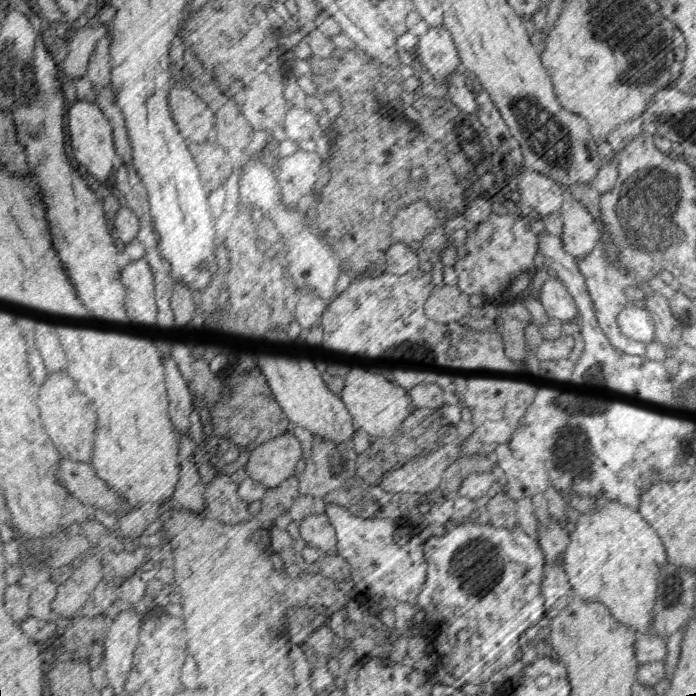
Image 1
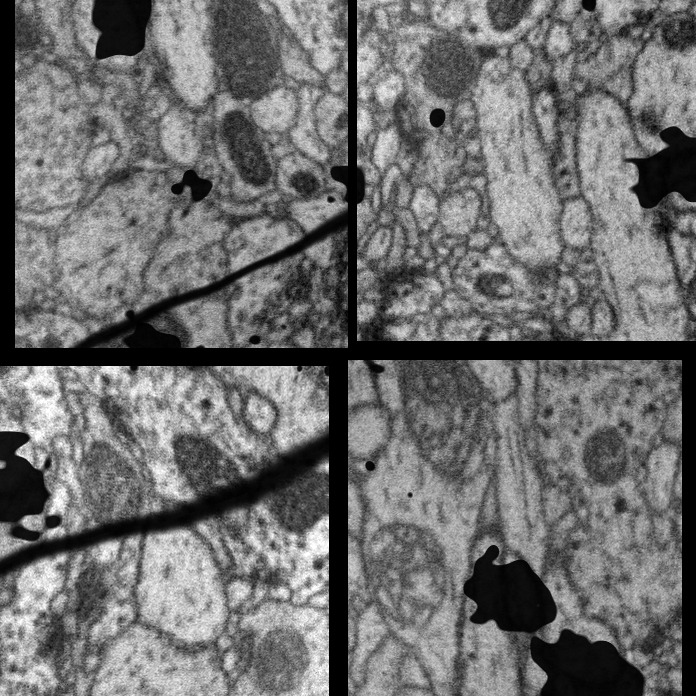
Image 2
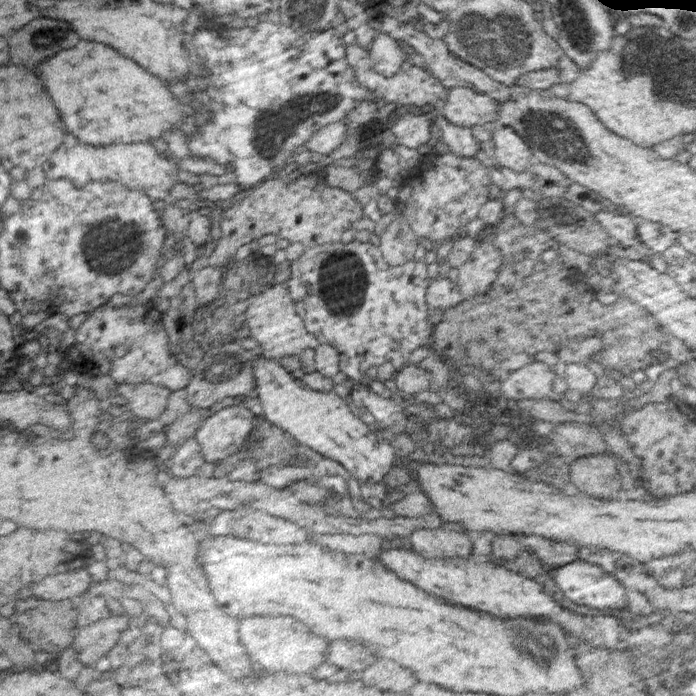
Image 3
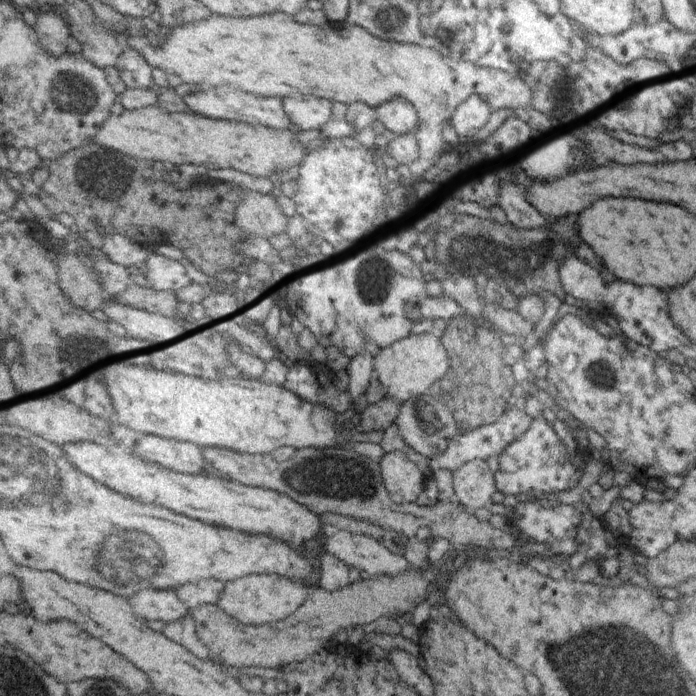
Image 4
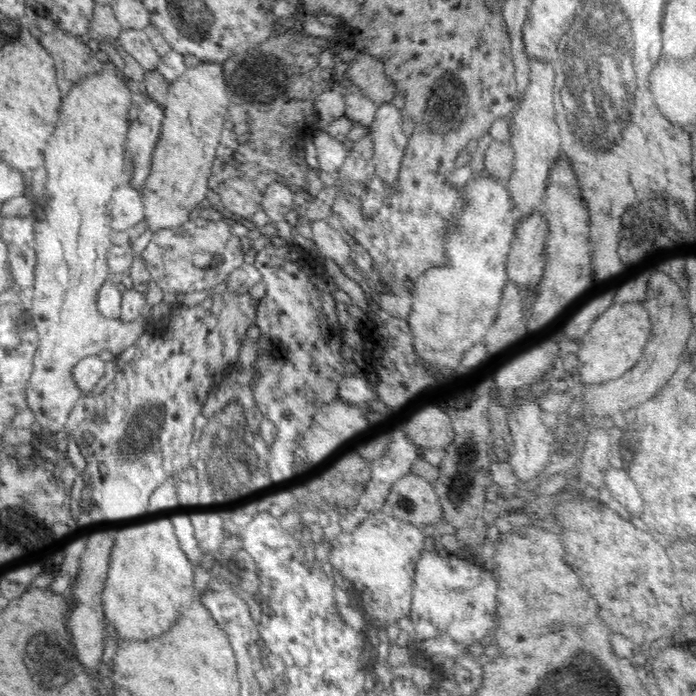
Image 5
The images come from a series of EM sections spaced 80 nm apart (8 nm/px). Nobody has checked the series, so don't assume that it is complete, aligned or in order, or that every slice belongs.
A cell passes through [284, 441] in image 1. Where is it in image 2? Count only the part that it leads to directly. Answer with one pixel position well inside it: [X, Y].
[275, 114]

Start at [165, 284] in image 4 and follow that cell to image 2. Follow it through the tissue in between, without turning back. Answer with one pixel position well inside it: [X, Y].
[385, 153]

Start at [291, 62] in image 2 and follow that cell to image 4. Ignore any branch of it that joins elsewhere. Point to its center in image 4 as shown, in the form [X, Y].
[378, 415]

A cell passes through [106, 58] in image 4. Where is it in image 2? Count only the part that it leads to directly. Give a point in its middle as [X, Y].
[565, 9]

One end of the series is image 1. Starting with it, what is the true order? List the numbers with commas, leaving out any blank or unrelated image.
1, 3, 4, 5, 2

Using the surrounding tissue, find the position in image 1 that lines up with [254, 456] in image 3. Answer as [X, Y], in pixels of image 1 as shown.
[250, 430]

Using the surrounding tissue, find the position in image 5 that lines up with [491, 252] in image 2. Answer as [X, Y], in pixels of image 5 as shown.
[208, 224]

